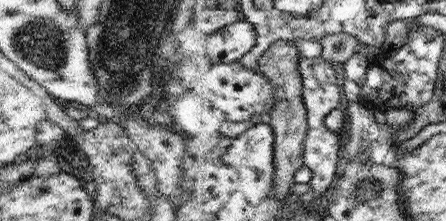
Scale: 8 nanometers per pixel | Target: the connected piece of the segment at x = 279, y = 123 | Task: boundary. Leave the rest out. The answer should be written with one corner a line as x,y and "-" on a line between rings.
284,38
279,43
267,50
260,58
262,72
271,77
279,87
279,104
271,114
270,121
276,134
276,168
275,198
288,200
292,194
293,185
296,183
297,173
307,165
305,156
306,140
309,134
308,110
303,94
303,71
301,71
301,58
304,58
301,49

